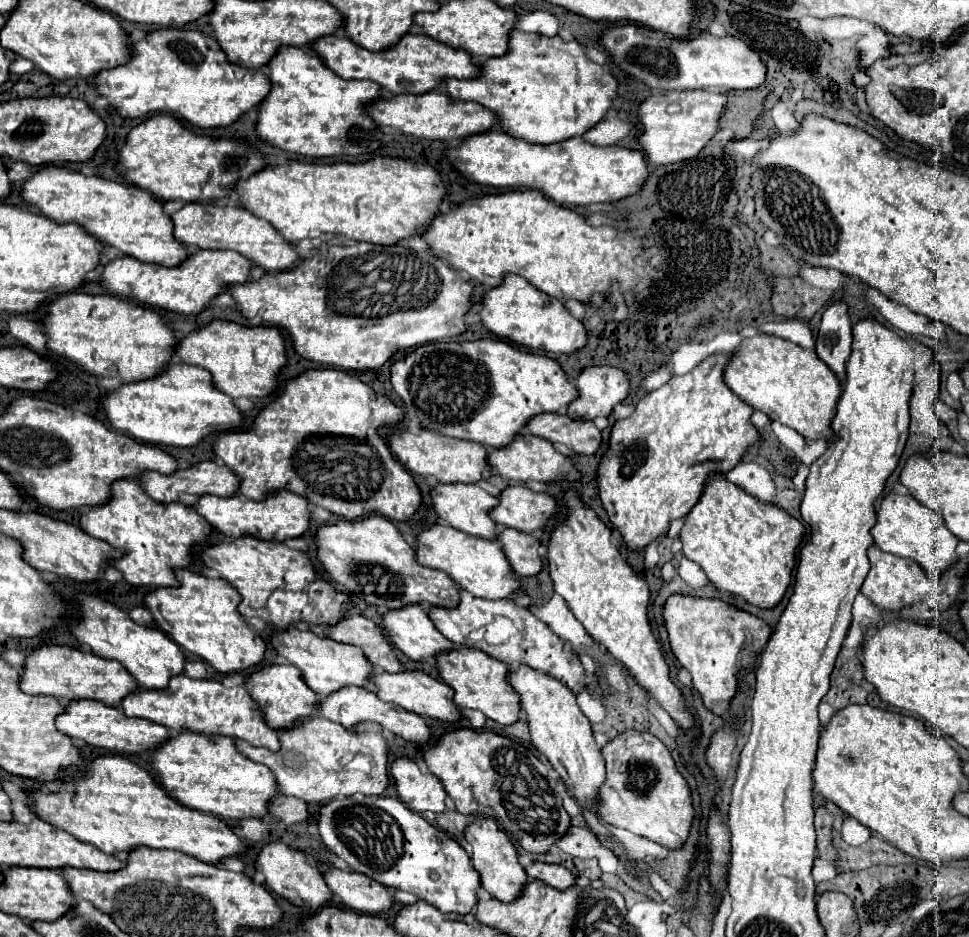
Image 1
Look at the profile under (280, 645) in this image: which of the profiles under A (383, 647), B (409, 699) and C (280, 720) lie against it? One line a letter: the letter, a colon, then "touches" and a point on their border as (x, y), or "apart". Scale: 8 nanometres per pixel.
A: touches (354, 645)
B: touches (368, 679)
C: touches (304, 679)

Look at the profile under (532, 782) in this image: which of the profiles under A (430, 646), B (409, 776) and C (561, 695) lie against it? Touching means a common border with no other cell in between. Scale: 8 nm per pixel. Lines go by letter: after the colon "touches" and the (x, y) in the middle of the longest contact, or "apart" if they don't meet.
A: apart
B: touches (440, 781)
C: touches (536, 752)

